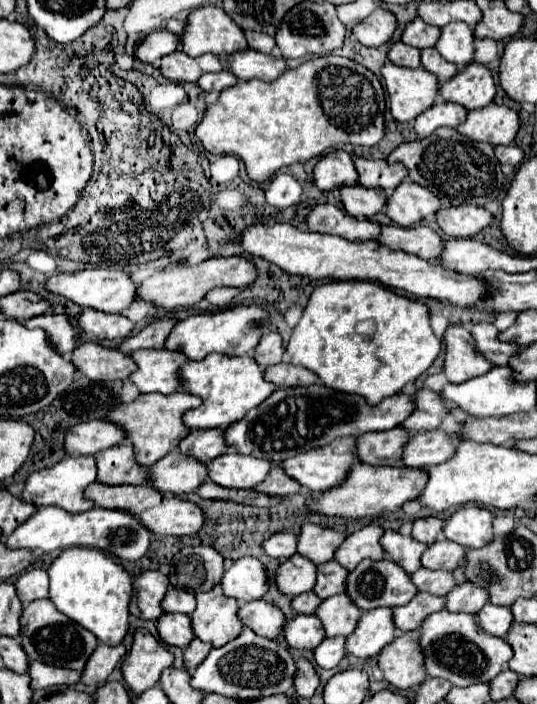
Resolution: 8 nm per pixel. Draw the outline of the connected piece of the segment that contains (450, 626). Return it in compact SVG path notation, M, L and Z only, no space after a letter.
M439 610L423 620L419 648L425 658L427 676L443 678L453 686L471 686L477 682L489 682L493 676L497 676L497 672L503 670L503 666L513 656L511 646L503 638L485 636L485 632L479 630L477 616L461 612L455 614L449 610Z

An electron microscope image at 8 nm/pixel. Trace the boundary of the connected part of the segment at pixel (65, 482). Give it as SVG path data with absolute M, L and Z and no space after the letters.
M65 456L53 468L33 472L25 482L25 490L21 492L21 498L37 506L61 506L69 512L83 512L95 506L93 500L85 498L85 488L95 478L97 478L97 462L93 456Z

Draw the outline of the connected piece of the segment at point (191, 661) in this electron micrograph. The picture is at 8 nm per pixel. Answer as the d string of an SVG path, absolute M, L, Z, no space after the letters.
M197 638L191 640L191 644L185 648L183 652L183 660L185 660L185 666L187 666L187 672L193 672L193 668L197 668L197 664L201 664L201 660L209 654L213 646L211 644L205 644Z

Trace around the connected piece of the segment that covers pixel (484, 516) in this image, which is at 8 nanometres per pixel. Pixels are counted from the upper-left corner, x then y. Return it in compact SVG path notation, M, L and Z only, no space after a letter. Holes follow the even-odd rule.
M465 504L457 512L453 512L451 518L447 518L443 526L443 534L447 540L453 540L465 548L481 548L493 538L491 520L493 514L487 508ZM467 542L475 542L475 544L467 544Z

